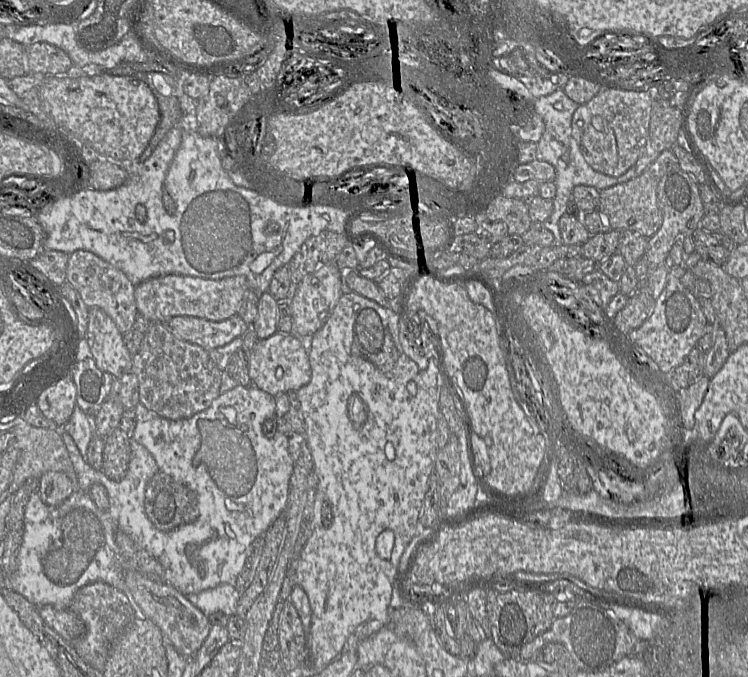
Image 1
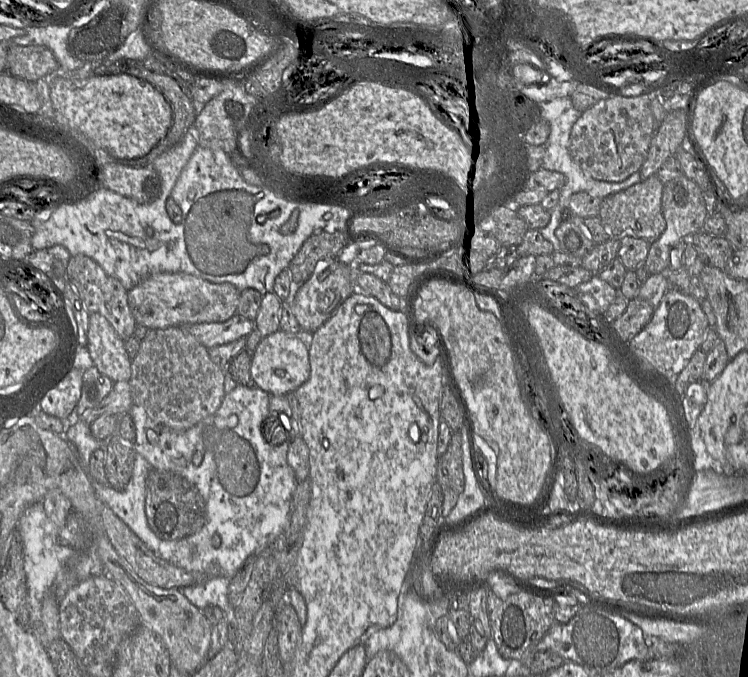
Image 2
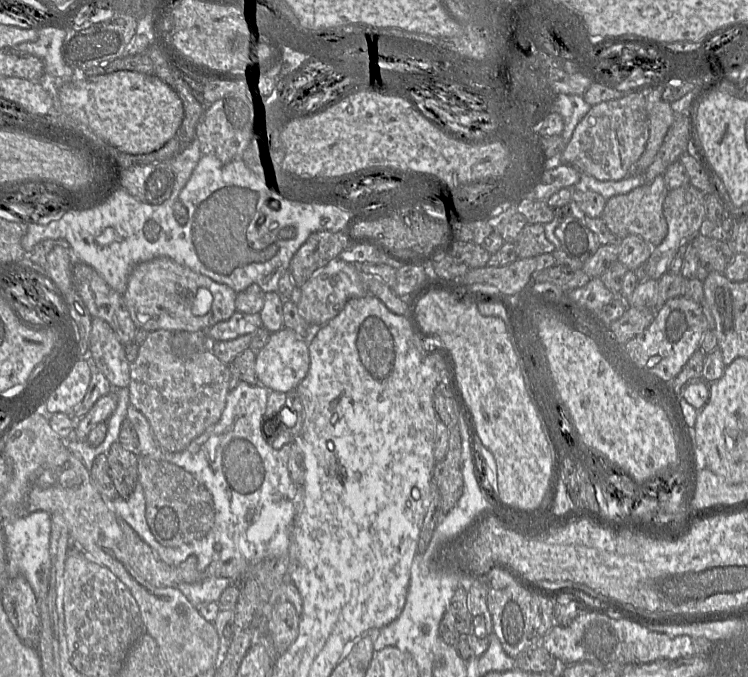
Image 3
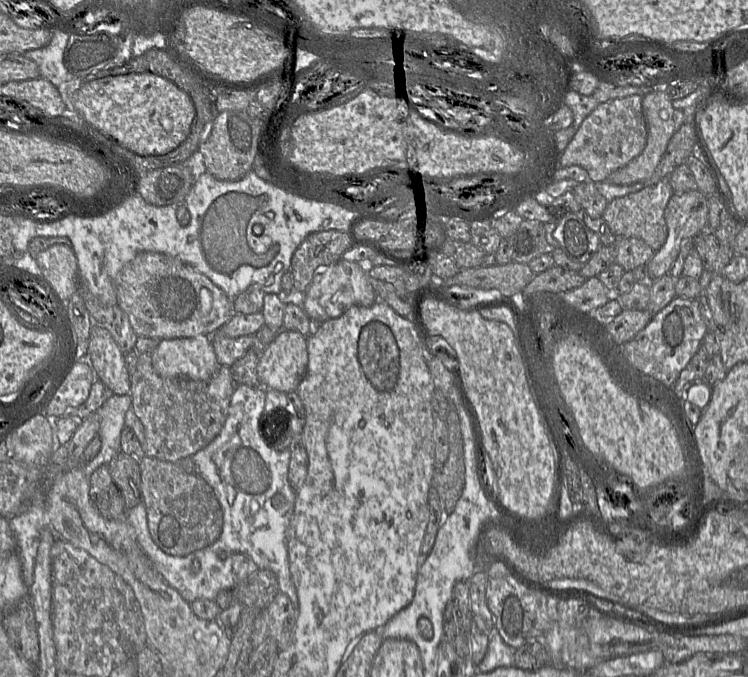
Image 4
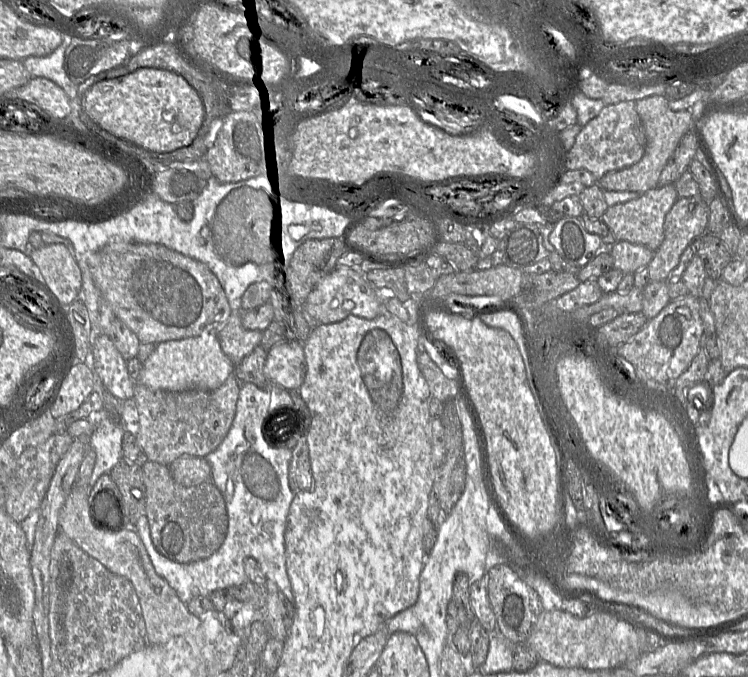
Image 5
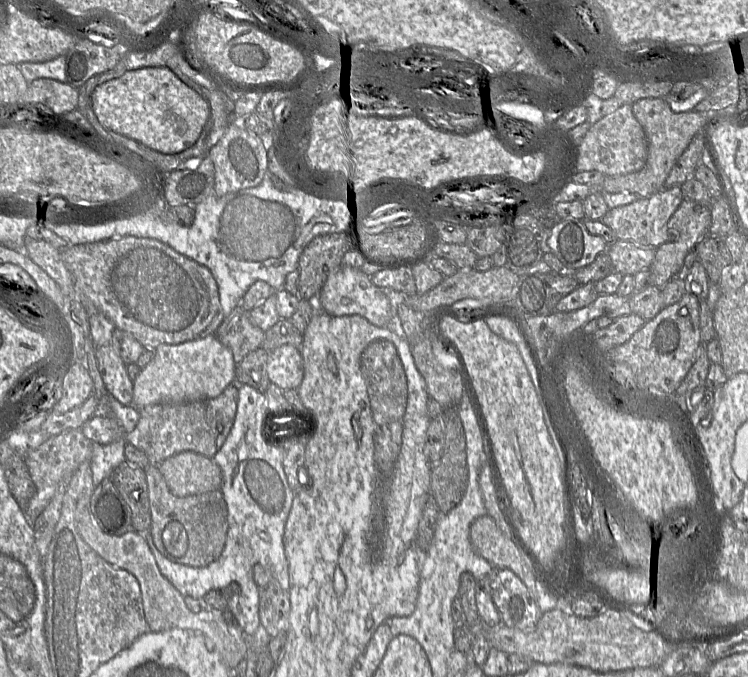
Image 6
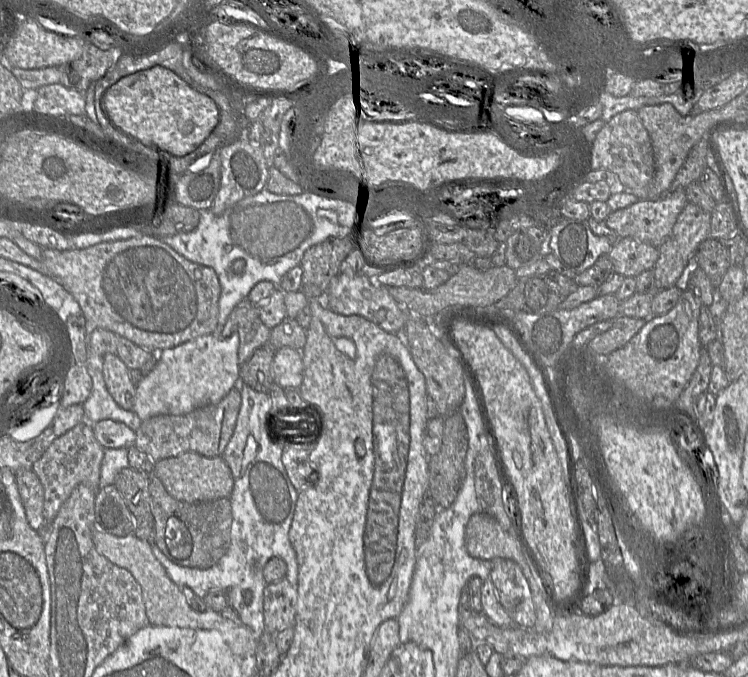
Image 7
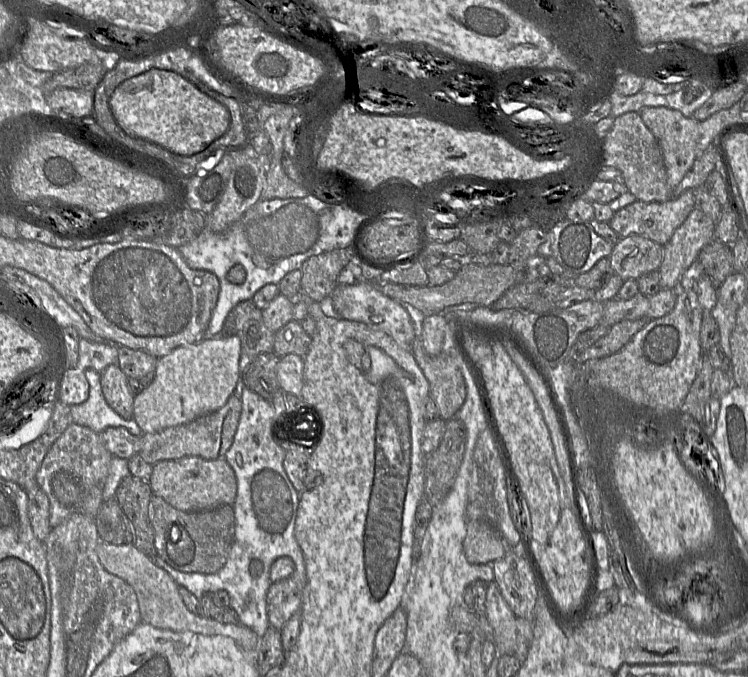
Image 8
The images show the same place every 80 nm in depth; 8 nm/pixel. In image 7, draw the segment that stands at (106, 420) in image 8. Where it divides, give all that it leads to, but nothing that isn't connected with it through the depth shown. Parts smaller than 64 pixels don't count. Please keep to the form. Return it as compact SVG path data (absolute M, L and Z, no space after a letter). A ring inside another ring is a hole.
M102 359L89 360L86 367L92 379L92 390L87 400L82 404L84 415L81 422L86 425L94 425L98 421L109 419L124 423L136 431L142 420L133 410L121 408L109 394L102 374Z

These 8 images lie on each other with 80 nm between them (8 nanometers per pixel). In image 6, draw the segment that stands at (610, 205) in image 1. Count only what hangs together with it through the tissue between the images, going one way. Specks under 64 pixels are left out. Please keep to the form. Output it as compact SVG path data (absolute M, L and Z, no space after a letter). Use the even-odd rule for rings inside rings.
M680 187L662 189L652 196L640 197L630 204L608 209L600 220L613 231L617 240L631 241L643 247L657 249L668 240L667 223L682 201Z

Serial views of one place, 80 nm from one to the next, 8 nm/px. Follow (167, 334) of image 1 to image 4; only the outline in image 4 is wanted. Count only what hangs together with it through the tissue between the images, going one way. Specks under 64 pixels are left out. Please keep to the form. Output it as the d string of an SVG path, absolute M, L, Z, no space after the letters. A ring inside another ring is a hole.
M144 336L136 340L135 350L139 356L131 375L131 407L144 427L145 443L141 446L145 455L178 462L205 448L221 432L236 384L228 366L220 366L208 380L160 376L152 365L152 352L159 341Z

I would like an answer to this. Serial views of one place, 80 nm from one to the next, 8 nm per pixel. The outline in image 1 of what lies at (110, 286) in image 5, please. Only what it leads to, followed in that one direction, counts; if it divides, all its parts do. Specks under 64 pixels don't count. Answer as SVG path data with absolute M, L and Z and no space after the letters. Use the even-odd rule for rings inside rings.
M180 274L150 278L135 286L137 311L151 322L167 322L175 316L192 316L211 321L226 320L237 315L239 306L249 290L245 276L219 280Z

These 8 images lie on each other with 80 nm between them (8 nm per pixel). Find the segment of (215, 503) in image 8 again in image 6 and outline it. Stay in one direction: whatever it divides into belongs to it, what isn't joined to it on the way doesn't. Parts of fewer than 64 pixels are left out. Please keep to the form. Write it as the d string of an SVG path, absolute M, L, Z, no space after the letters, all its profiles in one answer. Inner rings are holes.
M191 451L179 452L157 465L170 491L178 497L218 490L222 471L212 458Z

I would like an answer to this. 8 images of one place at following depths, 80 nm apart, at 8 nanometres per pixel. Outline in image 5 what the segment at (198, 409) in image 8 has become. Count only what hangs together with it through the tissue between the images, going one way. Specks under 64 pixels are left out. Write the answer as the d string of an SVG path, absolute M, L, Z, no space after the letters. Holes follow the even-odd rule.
M216 332L202 333L196 337L171 340L156 344L154 351L142 364L138 383L152 390L210 391L219 388L234 374L234 367L223 353Z

